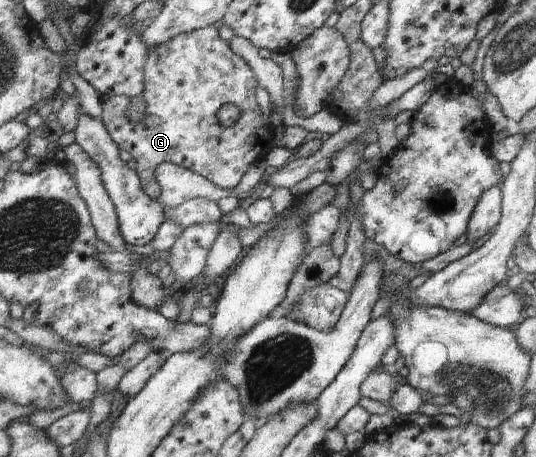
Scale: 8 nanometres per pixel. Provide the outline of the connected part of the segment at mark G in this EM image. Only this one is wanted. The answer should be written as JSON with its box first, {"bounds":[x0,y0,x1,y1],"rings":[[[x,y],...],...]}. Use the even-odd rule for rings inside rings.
{"bounds":[102,26,277,200],"rings":[[[215,26],[205,27],[187,34],[180,34],[165,44],[152,46],[144,72],[145,115],[138,123],[131,122],[124,112],[131,104],[131,97],[117,95],[104,99],[102,121],[113,137],[115,144],[127,151],[136,160],[136,171],[141,177],[145,192],[159,200],[162,186],[156,177],[156,170],[163,163],[173,163],[193,170],[224,189],[232,189],[241,184],[241,178],[251,163],[265,159],[277,146],[274,123],[265,124],[263,114],[255,96],[260,80],[252,65],[248,63],[230,44],[219,36]],[[224,104],[236,104],[238,121],[231,126],[222,125],[218,112]]]}

